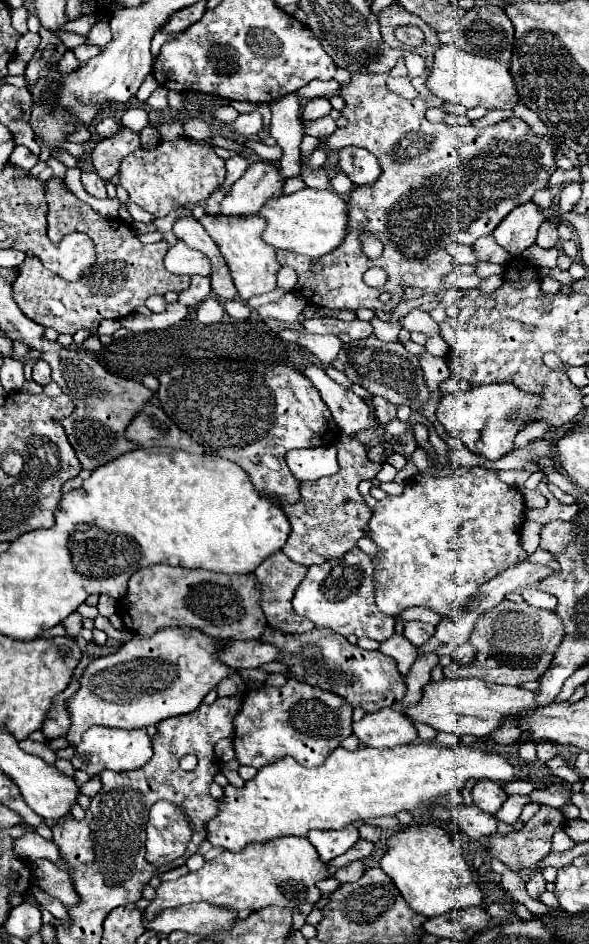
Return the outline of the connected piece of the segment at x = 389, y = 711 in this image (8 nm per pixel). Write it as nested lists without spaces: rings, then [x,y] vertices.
[[[383,708],[373,714],[365,714],[363,720],[353,722],[353,734],[363,746],[393,748],[411,744],[417,738],[413,720],[395,708]]]

